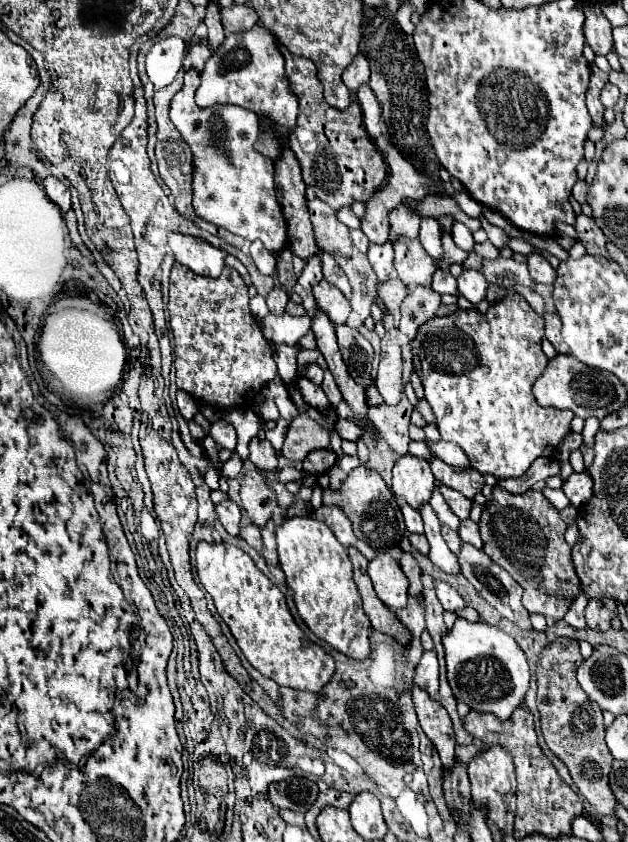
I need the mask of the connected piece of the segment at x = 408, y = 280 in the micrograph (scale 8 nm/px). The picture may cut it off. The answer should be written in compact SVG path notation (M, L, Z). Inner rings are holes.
M401 237L393 245L395 249L395 269L399 279L407 285L431 285L431 277L437 271L435 259L425 253L419 239Z

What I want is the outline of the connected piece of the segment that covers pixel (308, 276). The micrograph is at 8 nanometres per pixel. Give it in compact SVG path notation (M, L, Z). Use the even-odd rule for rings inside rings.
M313 255L313 259L309 259L309 261L305 263L305 269L303 269L301 277L299 277L299 283L301 283L301 287L311 289L311 287L313 287L315 283L319 283L321 279L323 279L321 259L319 259L317 255Z

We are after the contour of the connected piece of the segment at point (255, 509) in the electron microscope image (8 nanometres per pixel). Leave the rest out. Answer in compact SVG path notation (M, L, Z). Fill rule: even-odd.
M251 469L241 477L239 495L247 515L255 525L263 527L273 517L273 509L277 507L277 497L257 469Z

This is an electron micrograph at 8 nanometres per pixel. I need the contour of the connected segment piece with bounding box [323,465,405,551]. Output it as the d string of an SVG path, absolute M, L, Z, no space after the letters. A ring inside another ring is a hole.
M359 465L357 469L353 469L337 491L331 489L323 491L323 503L341 507L345 511L345 515L351 519L357 539L365 541L375 551L391 551L391 549L399 547L399 541L405 535L403 515L401 515L401 509L399 509L393 493L387 489L381 475L373 469L369 469L367 465Z

